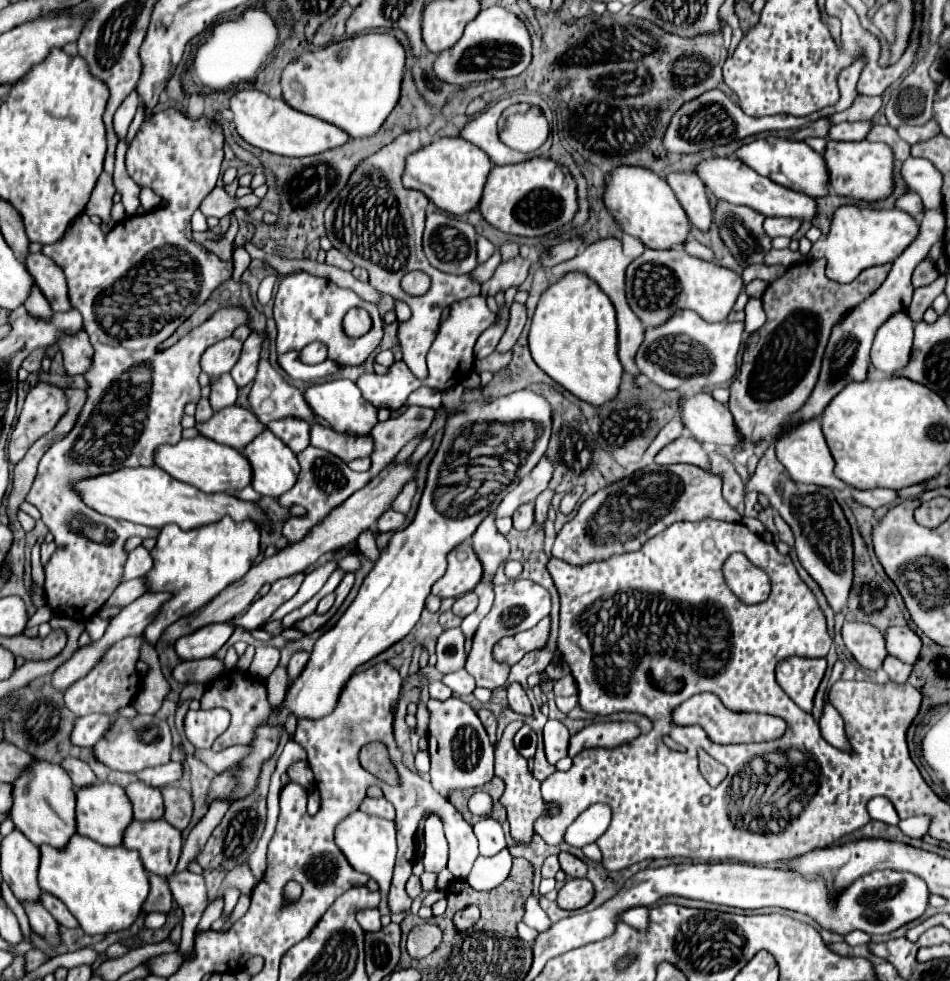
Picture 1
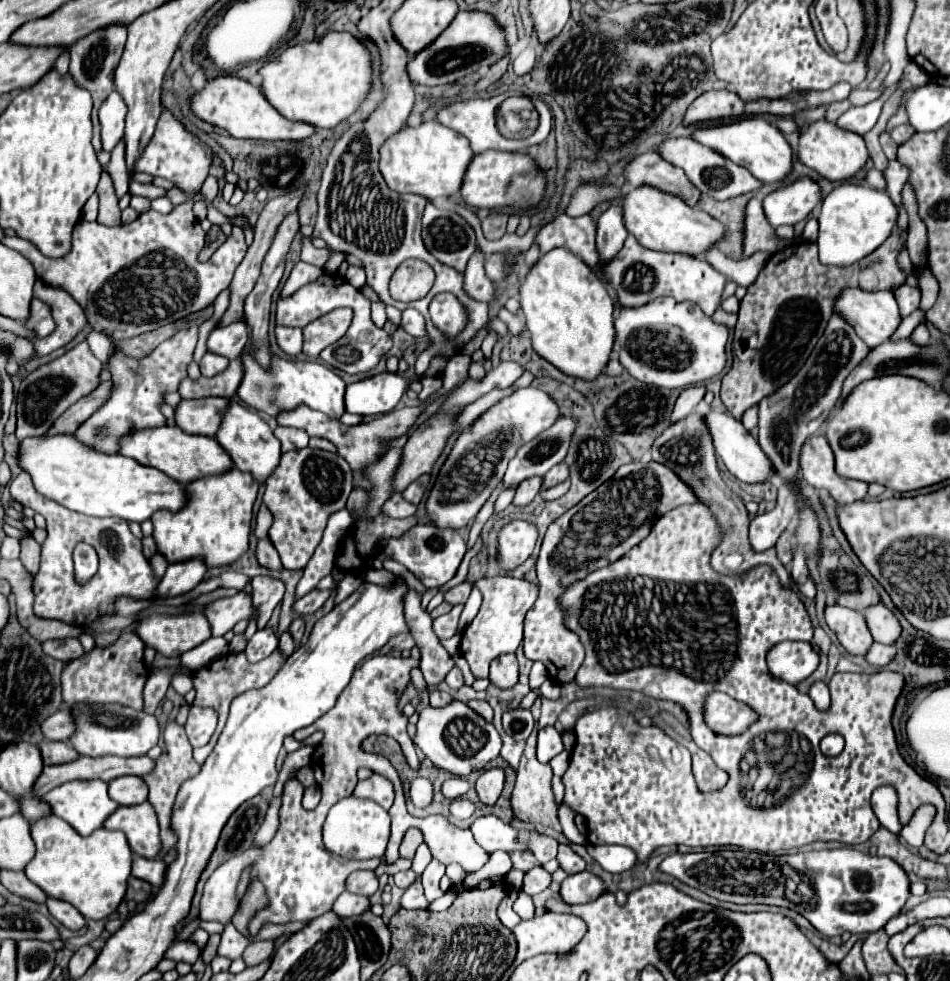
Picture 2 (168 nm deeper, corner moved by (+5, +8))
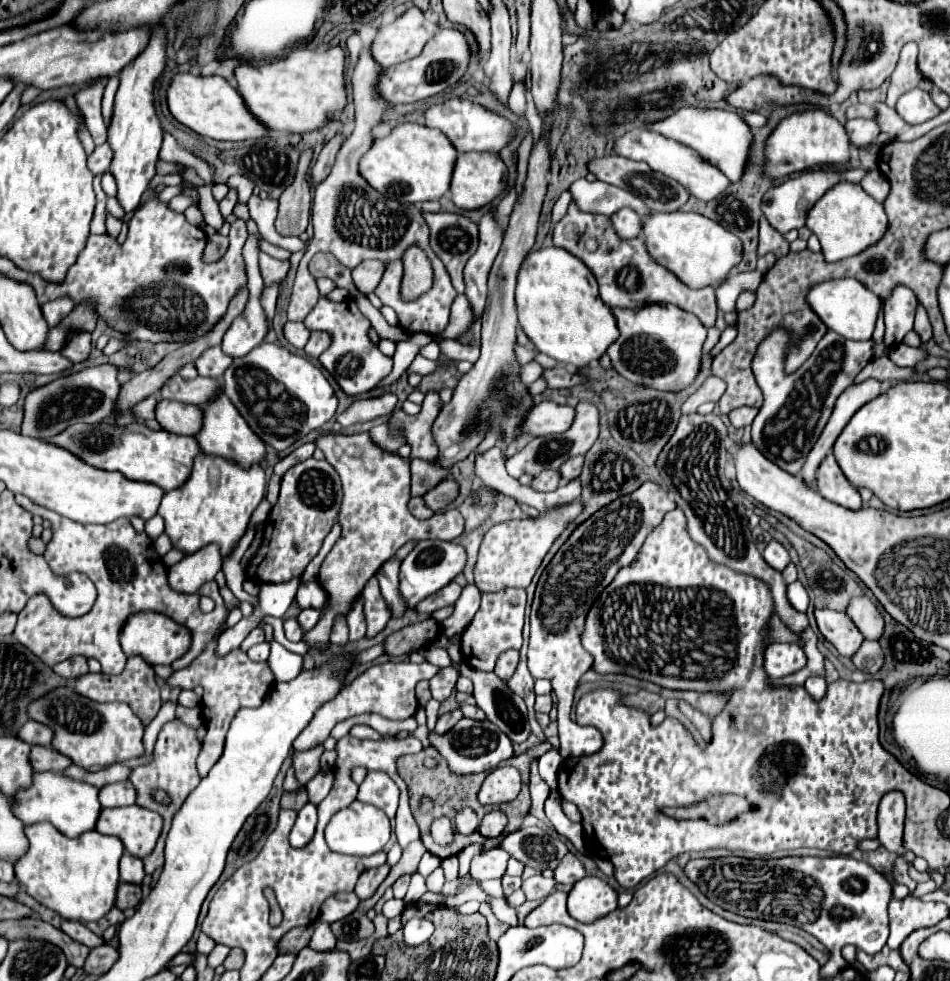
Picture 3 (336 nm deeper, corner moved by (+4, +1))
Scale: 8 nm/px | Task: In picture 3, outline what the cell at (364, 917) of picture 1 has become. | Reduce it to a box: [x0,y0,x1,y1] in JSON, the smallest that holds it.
[320,893,360,923]

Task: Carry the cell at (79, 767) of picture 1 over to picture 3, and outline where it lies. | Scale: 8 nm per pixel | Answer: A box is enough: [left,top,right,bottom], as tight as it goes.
[30,745,72,771]

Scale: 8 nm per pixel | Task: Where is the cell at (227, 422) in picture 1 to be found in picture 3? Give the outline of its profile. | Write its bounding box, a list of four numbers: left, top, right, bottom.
[156,399,202,435]

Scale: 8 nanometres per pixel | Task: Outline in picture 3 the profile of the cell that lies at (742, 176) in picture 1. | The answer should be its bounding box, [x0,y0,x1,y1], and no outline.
[614,129,730,201]

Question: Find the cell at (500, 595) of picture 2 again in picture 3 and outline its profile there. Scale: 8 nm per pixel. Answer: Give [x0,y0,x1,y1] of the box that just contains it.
[462,589,526,671]

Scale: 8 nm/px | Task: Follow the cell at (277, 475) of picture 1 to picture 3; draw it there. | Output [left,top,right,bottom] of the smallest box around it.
[194,391,266,467]

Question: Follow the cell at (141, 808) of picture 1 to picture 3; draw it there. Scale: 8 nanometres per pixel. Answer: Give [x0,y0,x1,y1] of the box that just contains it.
[98,781,136,807]

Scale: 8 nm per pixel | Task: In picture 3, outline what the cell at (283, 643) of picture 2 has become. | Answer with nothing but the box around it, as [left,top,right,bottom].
[284,617,304,643]

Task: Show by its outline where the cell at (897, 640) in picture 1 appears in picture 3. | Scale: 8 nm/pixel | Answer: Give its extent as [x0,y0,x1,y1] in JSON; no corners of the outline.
[846,595,884,639]

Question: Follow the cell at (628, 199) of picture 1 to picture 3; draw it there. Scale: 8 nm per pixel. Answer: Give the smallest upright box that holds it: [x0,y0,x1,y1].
[642,211,742,289]

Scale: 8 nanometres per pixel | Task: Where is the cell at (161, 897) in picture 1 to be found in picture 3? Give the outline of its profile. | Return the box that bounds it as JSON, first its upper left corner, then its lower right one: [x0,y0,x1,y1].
[116,883,142,909]

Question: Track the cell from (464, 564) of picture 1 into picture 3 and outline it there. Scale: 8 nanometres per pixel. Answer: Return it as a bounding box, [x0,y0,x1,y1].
[400,539,466,609]

